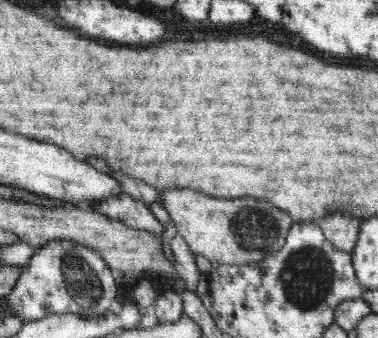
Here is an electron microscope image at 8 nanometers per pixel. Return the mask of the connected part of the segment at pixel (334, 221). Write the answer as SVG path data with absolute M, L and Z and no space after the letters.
M332 214L328 218L322 218L318 222L318 226L324 230L325 238L337 249L350 253L358 242L360 220L356 220L356 218Z

